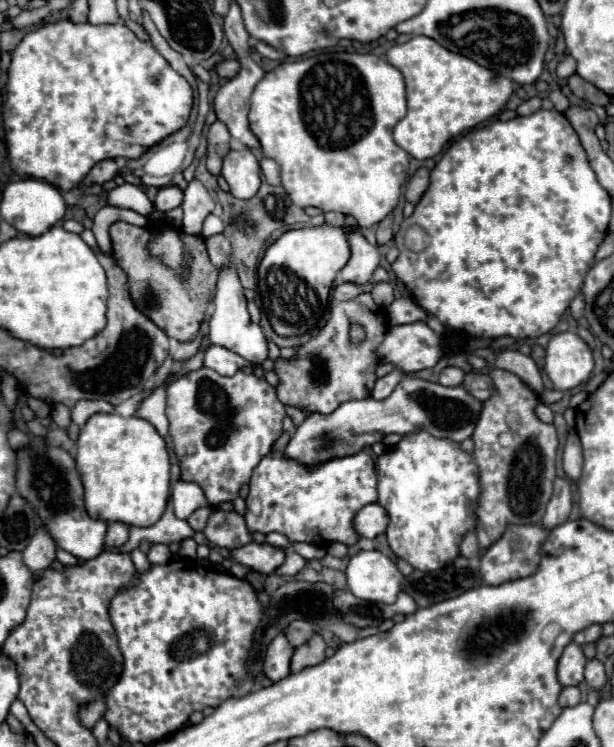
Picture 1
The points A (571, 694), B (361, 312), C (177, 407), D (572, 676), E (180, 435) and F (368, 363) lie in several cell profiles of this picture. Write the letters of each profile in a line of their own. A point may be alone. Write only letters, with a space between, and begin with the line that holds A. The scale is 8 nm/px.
A
B F
C E
D

